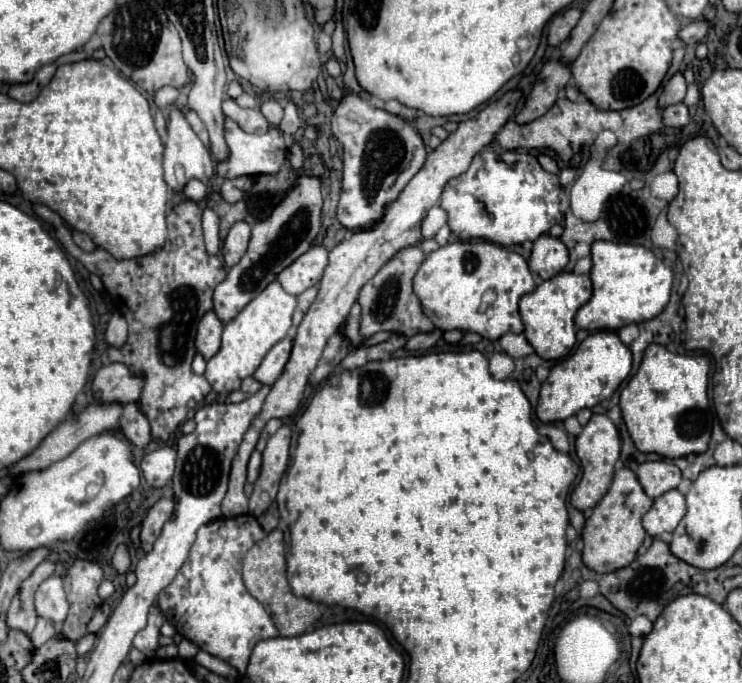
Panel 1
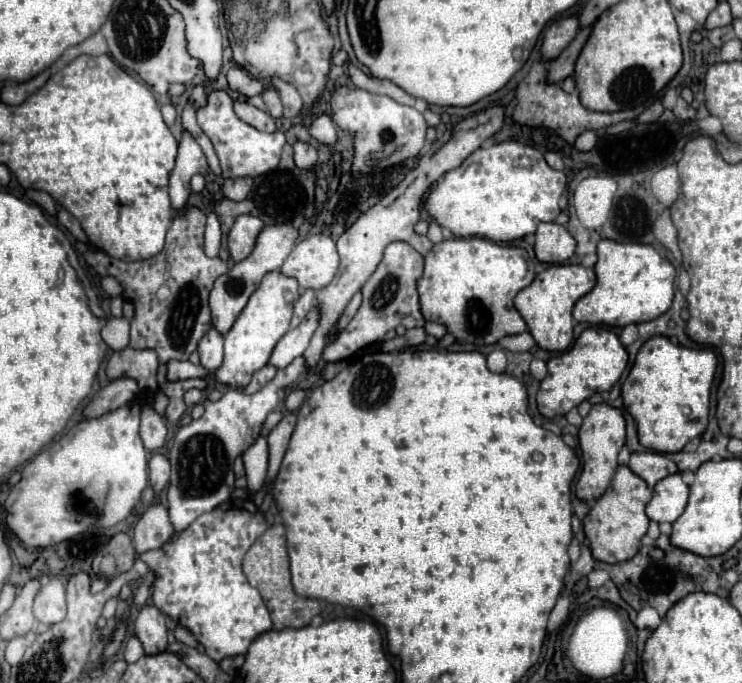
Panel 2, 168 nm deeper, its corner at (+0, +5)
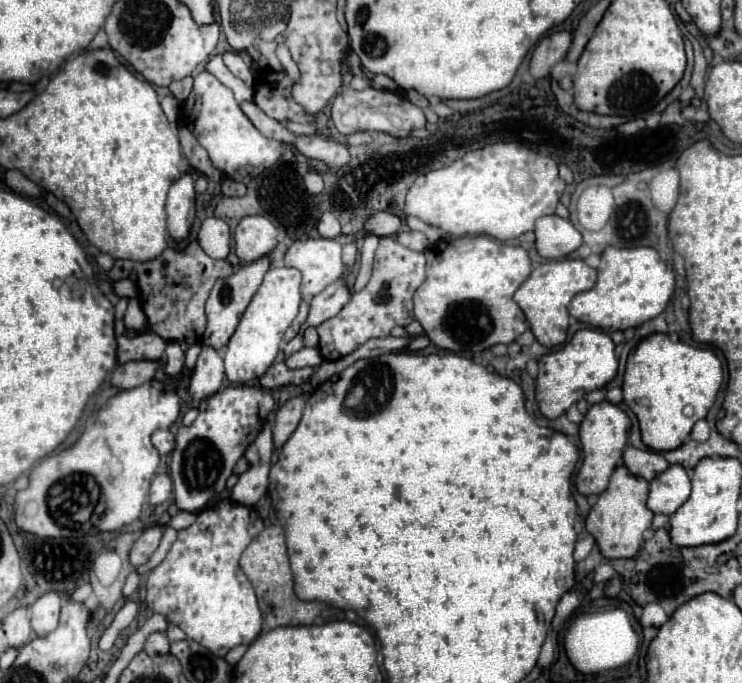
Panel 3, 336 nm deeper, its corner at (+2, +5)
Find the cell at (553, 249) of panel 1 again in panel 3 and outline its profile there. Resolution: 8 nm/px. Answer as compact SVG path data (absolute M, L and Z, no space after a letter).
M546 215L536 221L536 249L544 259L560 259L582 245L580 231L558 215Z

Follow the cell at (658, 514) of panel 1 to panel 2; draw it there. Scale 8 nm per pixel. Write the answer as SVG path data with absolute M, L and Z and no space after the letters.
M674 473L672 477L664 477L656 483L654 495L646 505L646 515L656 523L674 523L682 515L686 501L688 485L682 481L680 473Z

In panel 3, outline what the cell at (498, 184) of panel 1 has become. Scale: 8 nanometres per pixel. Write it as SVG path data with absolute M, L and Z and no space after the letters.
M494 143L478 151L466 153L456 159L450 167L430 171L410 187L406 195L406 215L414 215L428 225L434 225L450 235L488 235L498 241L516 239L522 233L534 229L534 221L544 215L554 215L560 195L564 193L566 183L558 175L556 161L552 157L540 155L518 143Z

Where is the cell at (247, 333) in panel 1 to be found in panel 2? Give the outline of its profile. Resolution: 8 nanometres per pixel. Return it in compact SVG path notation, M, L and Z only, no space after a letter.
M270 271L264 275L262 283L258 285L258 289L252 293L248 305L244 307L244 311L240 313L240 317L236 319L236 323L232 325L232 329L224 335L224 363L218 371L208 373L206 369L198 371L196 365L192 365L190 361L168 361L166 369L166 379L168 381L186 381L192 377L214 377L220 383L232 385L232 387L246 387L252 379L252 375L262 369L264 365L268 365L268 359L272 355L274 345L278 343L278 339L290 329L290 319L292 319L292 309L294 303L300 297L300 287L298 281L294 277L286 277L280 271Z

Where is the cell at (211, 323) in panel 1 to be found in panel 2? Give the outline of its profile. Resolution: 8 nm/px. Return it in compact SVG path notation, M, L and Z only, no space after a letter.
M212 327L202 341L198 343L198 353L200 353L200 365L208 371L216 371L222 365L222 345L224 337Z

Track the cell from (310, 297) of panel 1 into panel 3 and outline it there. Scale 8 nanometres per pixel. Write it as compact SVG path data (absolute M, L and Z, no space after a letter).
M302 303L298 317L292 321L292 325L288 327L288 331L286 331L286 335L284 335L284 341L290 341L290 339L298 333L298 329L300 329L300 325L306 321L306 317L308 317L308 303Z

